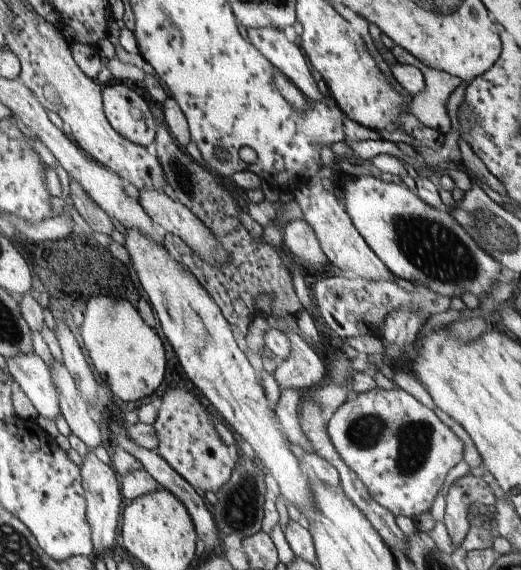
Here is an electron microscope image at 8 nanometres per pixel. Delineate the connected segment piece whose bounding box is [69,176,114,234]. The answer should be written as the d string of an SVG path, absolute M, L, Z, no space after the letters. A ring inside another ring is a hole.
M69 176L69 178L70 196L74 201L72 206L74 206L78 214L82 216L84 222L86 222L94 232L112 234L112 232L114 232L114 224L112 224L112 220L108 218L108 214L92 200L91 196L88 196L88 192L84 190L82 184L78 184L72 176Z

